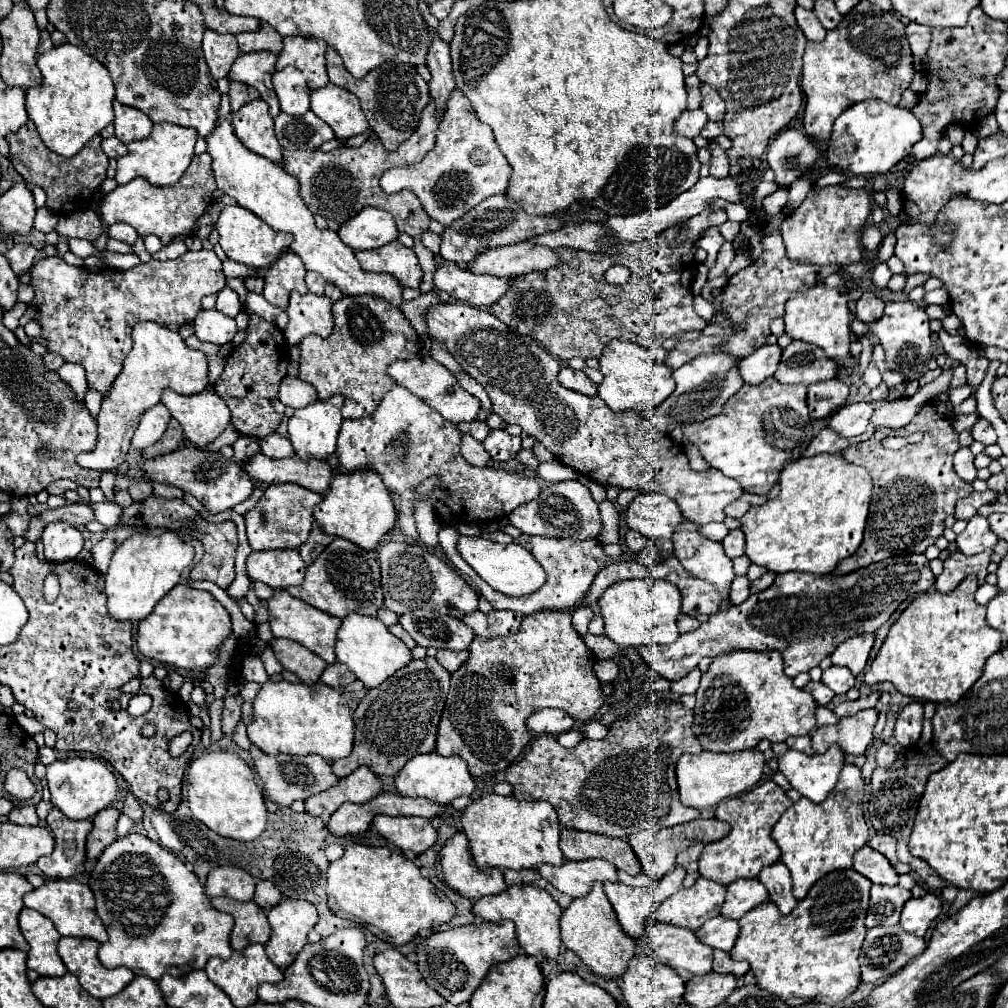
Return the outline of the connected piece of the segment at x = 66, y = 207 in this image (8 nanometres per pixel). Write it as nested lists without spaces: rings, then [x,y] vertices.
[[[27,120],[15,134],[7,134],[5,140],[9,142],[9,160],[13,168],[35,186],[41,186],[47,194],[47,208],[51,212],[59,214],[71,214],[75,210],[81,210],[85,202],[93,198],[93,192],[97,186],[105,180],[107,170],[107,156],[101,150],[101,136],[91,138],[79,154],[73,158],[63,158],[59,154],[53,154],[45,148],[43,140],[37,134],[37,128],[31,120]]]

